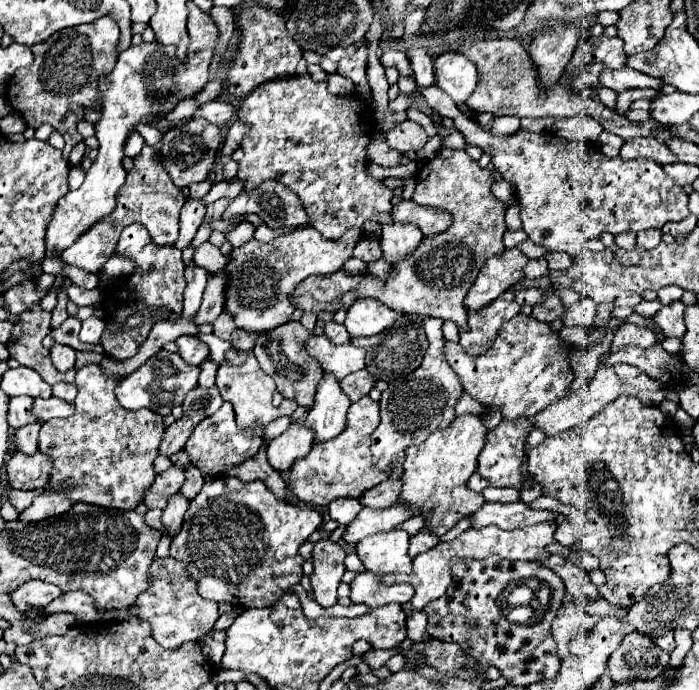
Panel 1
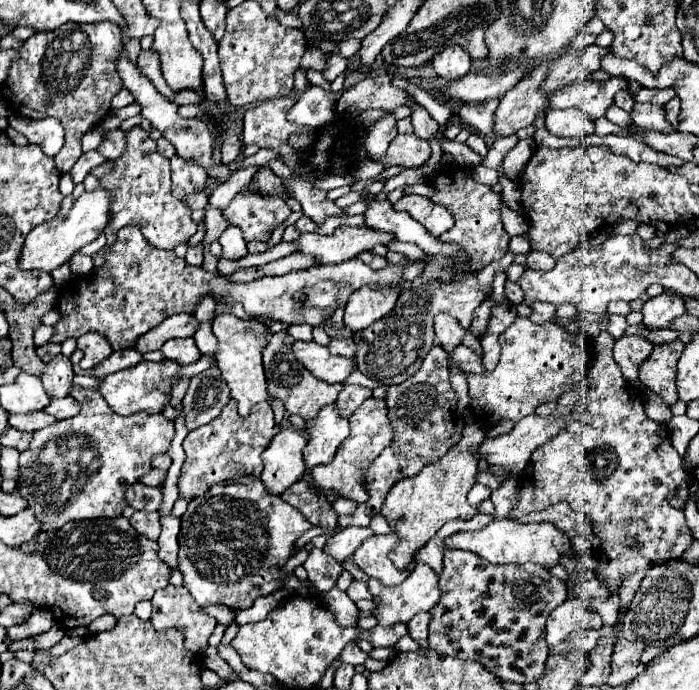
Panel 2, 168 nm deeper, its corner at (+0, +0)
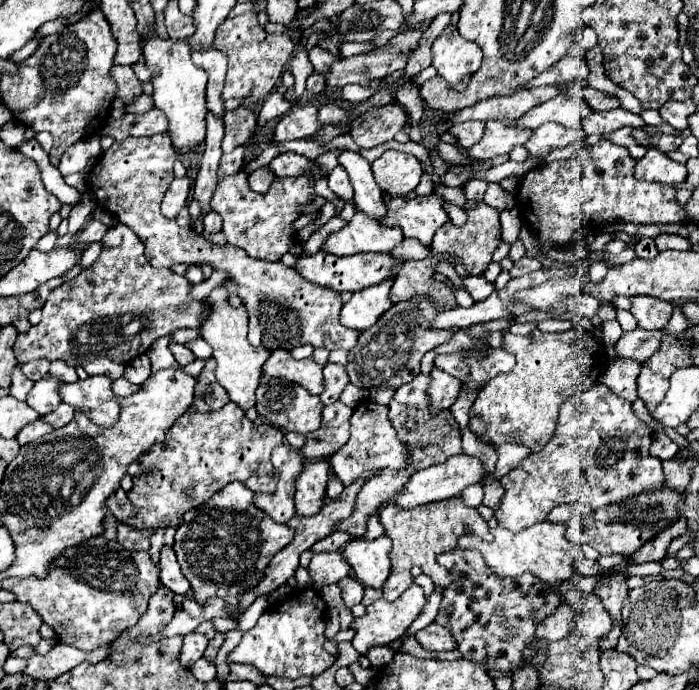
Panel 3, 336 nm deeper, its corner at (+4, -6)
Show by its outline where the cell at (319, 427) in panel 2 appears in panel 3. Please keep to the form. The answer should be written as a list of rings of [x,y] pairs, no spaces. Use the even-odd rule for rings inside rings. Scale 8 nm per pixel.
[[[328,459],[308,461],[304,465],[302,475],[296,483],[296,513],[302,517],[312,517],[320,511],[322,501],[326,497],[326,481],[328,481]]]

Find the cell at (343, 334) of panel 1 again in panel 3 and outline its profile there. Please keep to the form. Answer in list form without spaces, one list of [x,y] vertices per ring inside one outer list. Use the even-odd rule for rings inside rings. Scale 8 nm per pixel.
[[[328,363],[324,367],[324,391],[320,393],[320,399],[324,405],[332,405],[340,399],[340,393],[348,385],[348,375],[344,365]]]

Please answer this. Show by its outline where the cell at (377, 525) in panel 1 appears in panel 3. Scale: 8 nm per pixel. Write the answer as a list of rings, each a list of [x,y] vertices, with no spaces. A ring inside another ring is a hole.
[[[340,551],[332,553],[316,553],[310,561],[310,579],[316,583],[316,587],[326,587],[332,583],[338,583],[340,579],[348,577],[350,565],[344,561]]]

